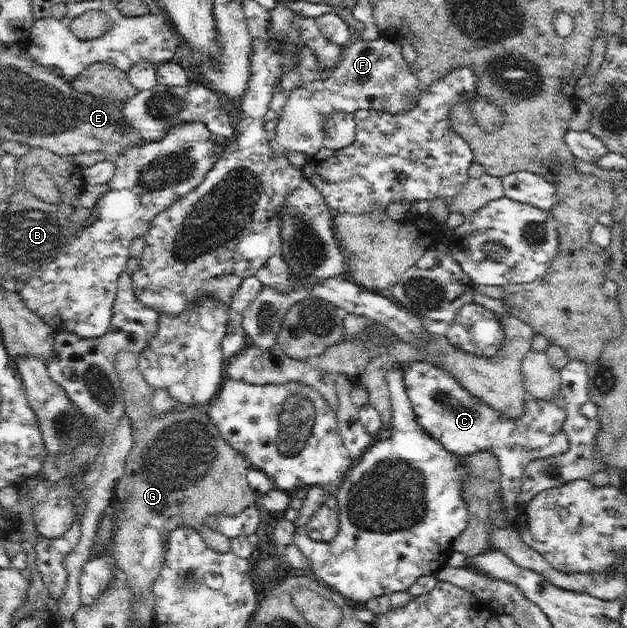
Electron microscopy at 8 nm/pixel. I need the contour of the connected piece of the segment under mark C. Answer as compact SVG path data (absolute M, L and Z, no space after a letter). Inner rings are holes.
M412 361L408 366L404 366L402 371L415 421L434 440L441 443L444 449L460 457L487 450L497 459L501 472L498 496L503 505L505 520L507 523L512 521L521 509L517 499L528 464L538 458L558 456L569 448L569 440L563 429L566 401L561 390L558 390L556 398L550 400L534 398L527 393L524 396L524 412L518 420L502 414L470 394L452 374L431 361Z

